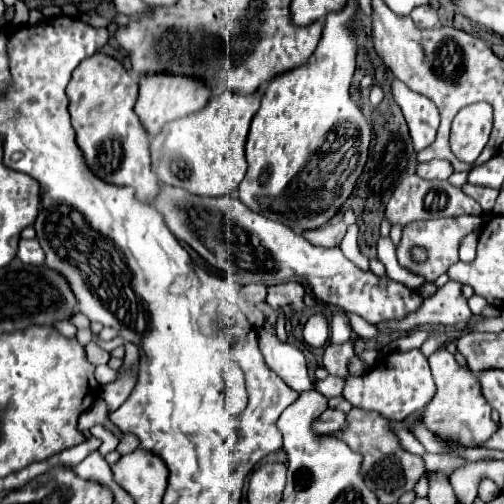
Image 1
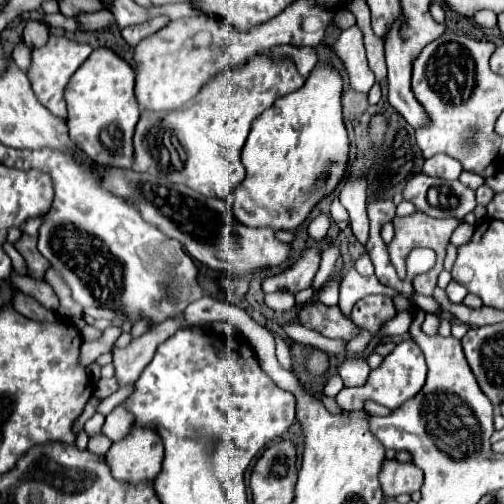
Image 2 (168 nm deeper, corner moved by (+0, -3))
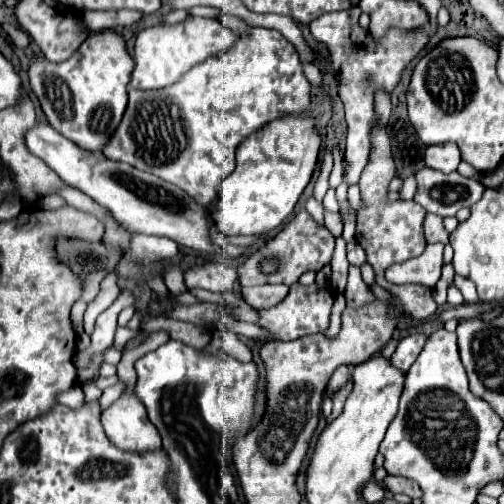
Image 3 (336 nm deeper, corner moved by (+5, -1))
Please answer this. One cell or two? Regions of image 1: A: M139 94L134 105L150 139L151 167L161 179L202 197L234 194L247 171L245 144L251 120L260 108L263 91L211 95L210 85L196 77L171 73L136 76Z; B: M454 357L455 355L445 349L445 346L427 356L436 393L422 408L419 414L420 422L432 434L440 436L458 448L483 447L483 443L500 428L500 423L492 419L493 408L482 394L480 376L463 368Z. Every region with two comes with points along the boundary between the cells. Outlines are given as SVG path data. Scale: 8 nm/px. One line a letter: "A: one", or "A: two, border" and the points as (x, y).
A: two, border (212, 96), (200, 109), (175, 120), (170, 120), (157, 134), (151, 137)
B: one

